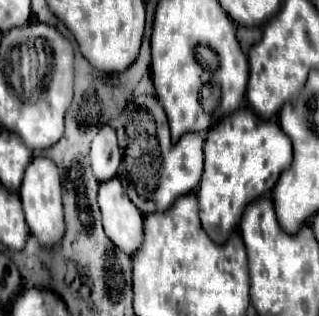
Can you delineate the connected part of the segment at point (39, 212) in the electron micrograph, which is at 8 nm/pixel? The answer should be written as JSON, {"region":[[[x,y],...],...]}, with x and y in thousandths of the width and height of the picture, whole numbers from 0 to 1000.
{"region":[[[110,497],[85,528],[72,585],[60,598],[60,623],[72,636],[72,668],[97,737],[141,782],[172,782],[191,769],[204,737],[197,706],[197,642],[191,642],[191,554],[179,522],[154,497]]]}

